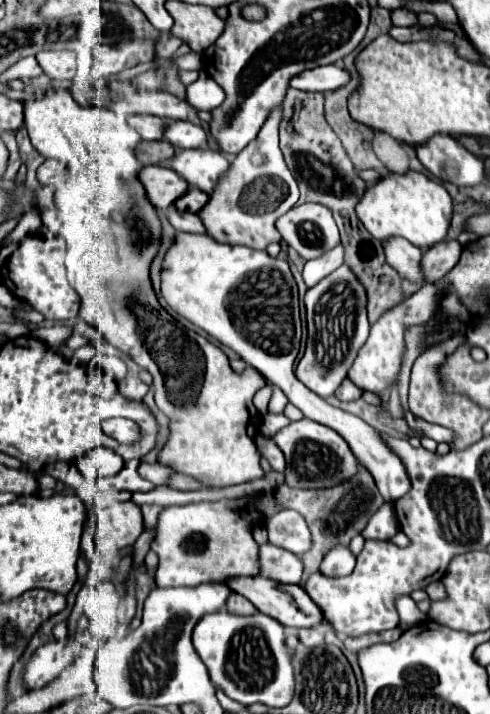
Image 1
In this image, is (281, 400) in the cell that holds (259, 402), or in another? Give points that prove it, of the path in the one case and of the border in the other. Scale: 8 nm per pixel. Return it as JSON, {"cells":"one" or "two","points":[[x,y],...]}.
{"cells":"two","points":[[267,413],[267,409],[273,394],[273,386]]}

